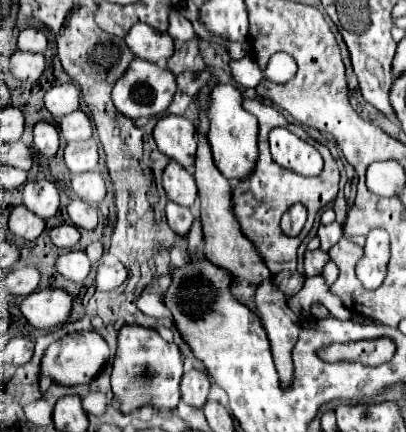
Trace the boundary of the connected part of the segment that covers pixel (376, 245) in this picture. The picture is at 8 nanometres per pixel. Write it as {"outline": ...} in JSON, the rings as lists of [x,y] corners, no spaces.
{"outline":[[[374,229],[366,237],[364,257],[356,265],[356,275],[366,289],[376,289],[386,277],[386,265],[390,261],[390,241],[386,231]]]}

